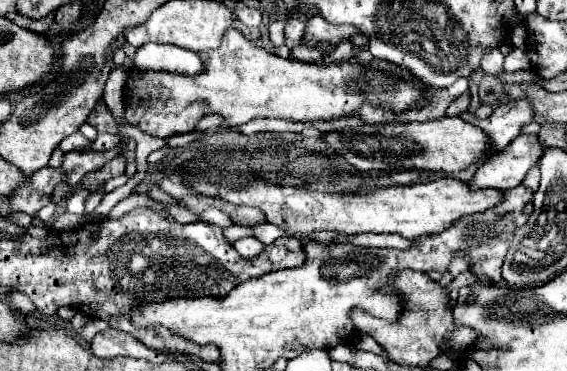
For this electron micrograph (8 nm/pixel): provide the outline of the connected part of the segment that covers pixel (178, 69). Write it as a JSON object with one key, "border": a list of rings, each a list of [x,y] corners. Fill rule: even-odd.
{"border":[[[144,44],[136,50],[134,66],[138,70],[166,70],[176,74],[198,74],[202,62],[196,52],[174,44]]]}

